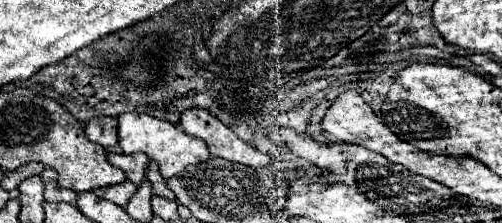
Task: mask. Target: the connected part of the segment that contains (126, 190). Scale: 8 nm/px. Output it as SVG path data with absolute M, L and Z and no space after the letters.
M125 181L121 185L111 185L111 187L101 187L101 189L95 189L93 193L105 201L111 201L115 205L121 205L125 207L129 203L129 199L135 195L137 187L131 183L131 181Z

